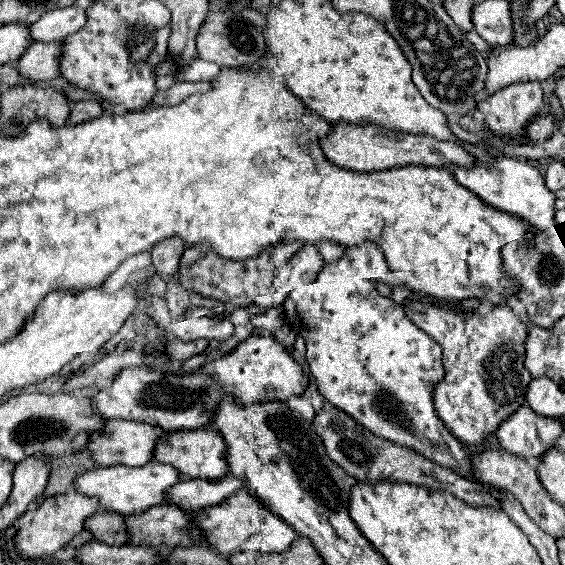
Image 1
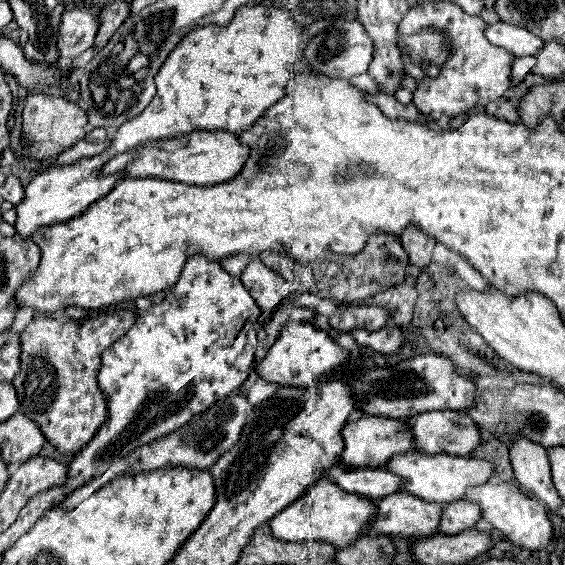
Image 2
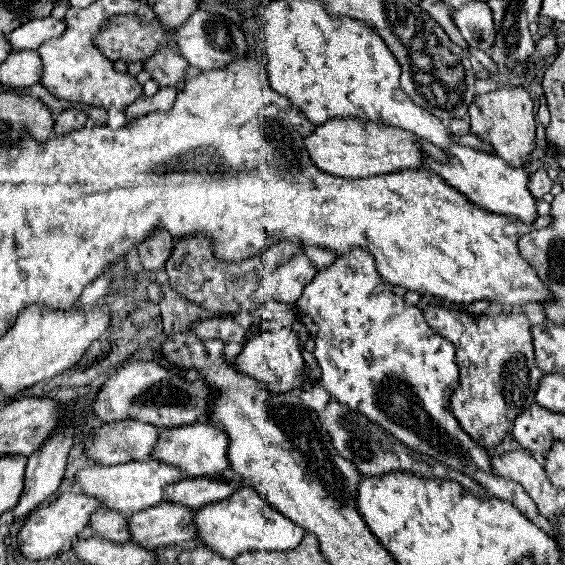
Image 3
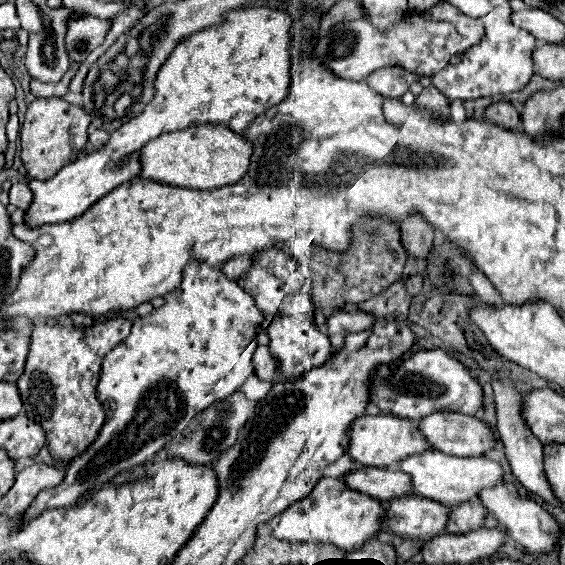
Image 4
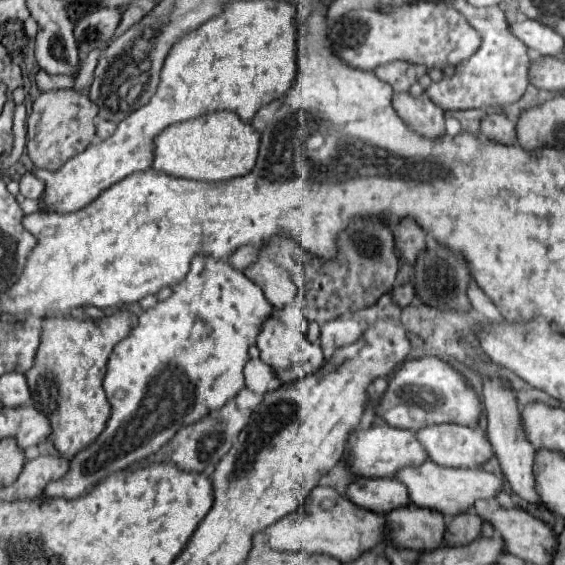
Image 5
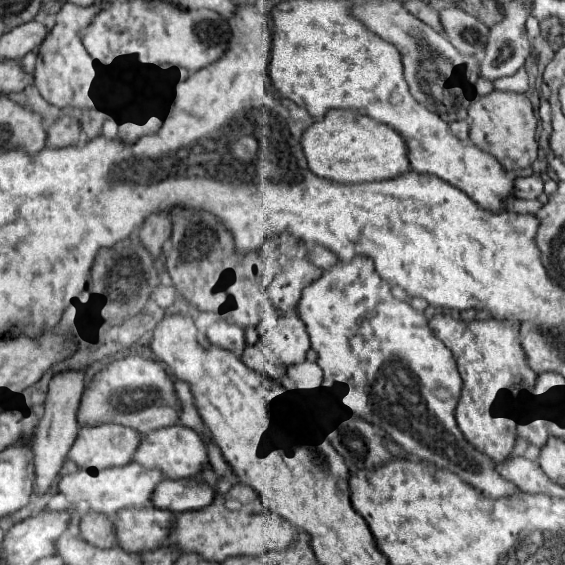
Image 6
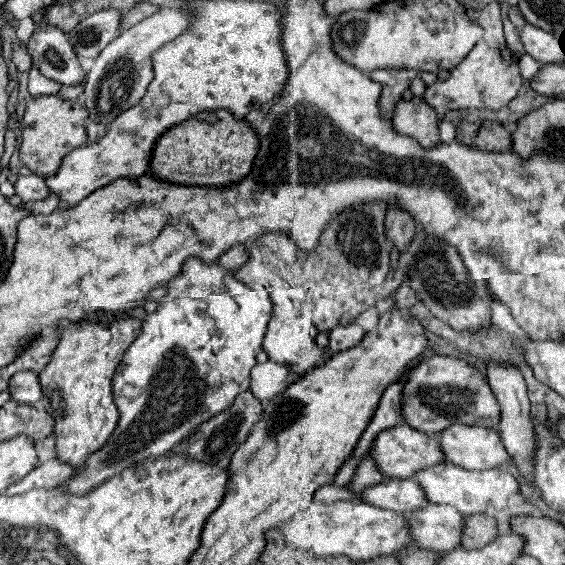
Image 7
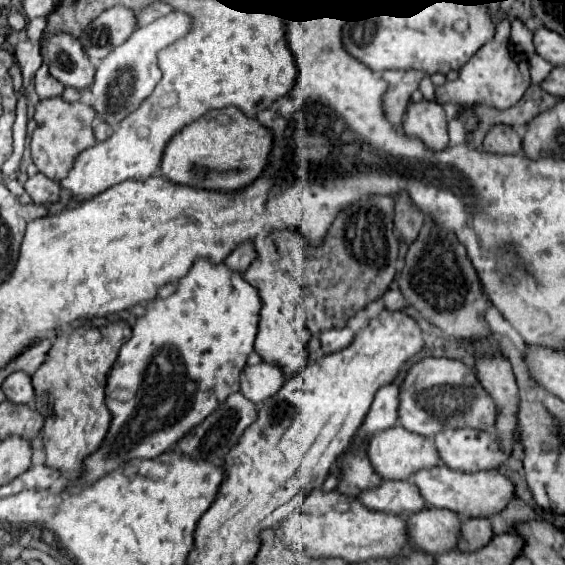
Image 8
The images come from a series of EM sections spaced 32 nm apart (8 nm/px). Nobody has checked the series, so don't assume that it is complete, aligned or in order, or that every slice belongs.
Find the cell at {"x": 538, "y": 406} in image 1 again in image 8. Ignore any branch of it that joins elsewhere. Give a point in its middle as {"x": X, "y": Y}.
{"x": 18, "y": 387}

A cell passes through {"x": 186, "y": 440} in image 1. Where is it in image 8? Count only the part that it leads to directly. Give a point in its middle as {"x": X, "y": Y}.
{"x": 397, "y": 454}

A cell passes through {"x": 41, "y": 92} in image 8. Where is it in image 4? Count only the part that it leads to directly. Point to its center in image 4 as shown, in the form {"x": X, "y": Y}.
{"x": 57, "y": 90}

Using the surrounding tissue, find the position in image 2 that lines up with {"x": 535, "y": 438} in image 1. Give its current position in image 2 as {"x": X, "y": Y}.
{"x": 9, "y": 444}

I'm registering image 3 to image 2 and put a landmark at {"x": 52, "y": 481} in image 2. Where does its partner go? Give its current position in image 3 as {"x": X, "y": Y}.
{"x": 503, "y": 472}

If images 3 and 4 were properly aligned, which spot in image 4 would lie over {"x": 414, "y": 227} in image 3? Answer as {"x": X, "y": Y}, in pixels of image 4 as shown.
{"x": 143, "y": 237}

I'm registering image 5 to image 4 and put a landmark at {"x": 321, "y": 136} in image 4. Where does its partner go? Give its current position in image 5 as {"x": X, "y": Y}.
{"x": 328, "y": 126}

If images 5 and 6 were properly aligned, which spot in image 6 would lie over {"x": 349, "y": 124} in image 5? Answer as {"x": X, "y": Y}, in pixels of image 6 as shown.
{"x": 215, "y": 124}

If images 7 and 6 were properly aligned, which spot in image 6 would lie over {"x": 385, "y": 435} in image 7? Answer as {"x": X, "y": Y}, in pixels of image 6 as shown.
{"x": 187, "y": 436}

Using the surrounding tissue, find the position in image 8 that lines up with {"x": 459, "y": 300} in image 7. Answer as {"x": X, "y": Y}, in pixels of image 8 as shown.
{"x": 451, "y": 301}

